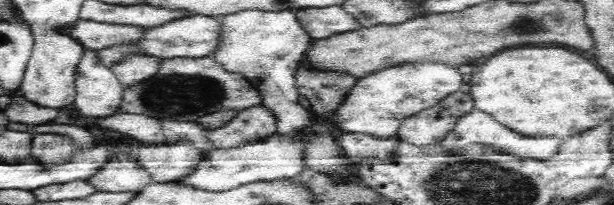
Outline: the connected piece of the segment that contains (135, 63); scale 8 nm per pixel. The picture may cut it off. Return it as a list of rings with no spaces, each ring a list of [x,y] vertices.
[[[134,57],[114,67],[112,72],[125,88],[131,88],[138,83],[155,78],[160,73],[161,65],[162,60],[156,57]]]

